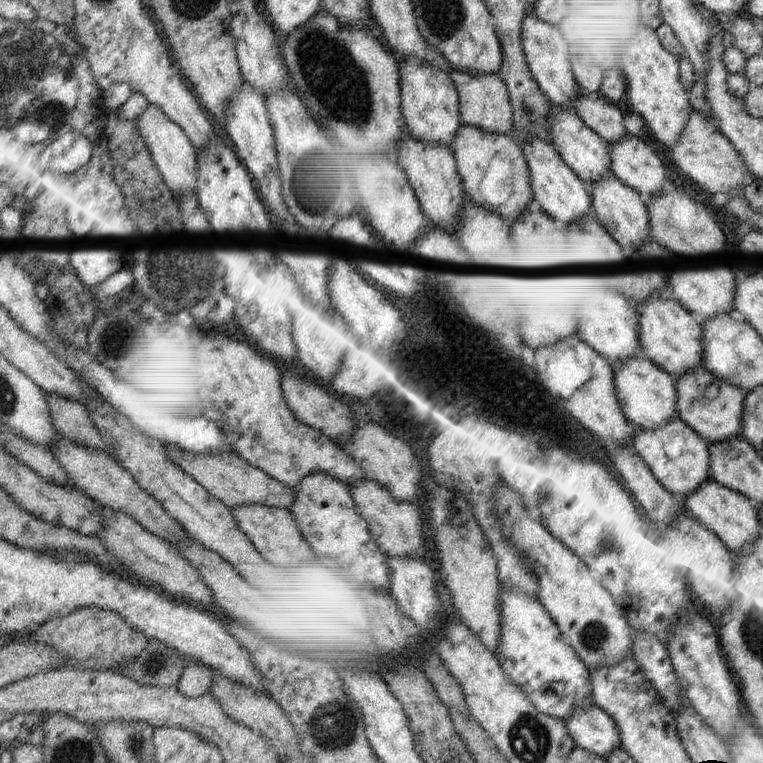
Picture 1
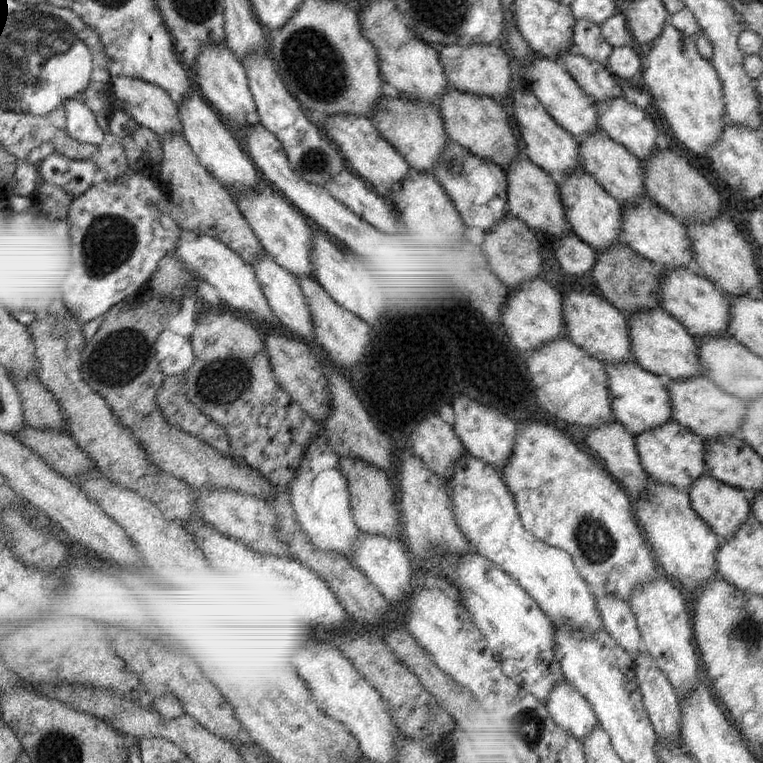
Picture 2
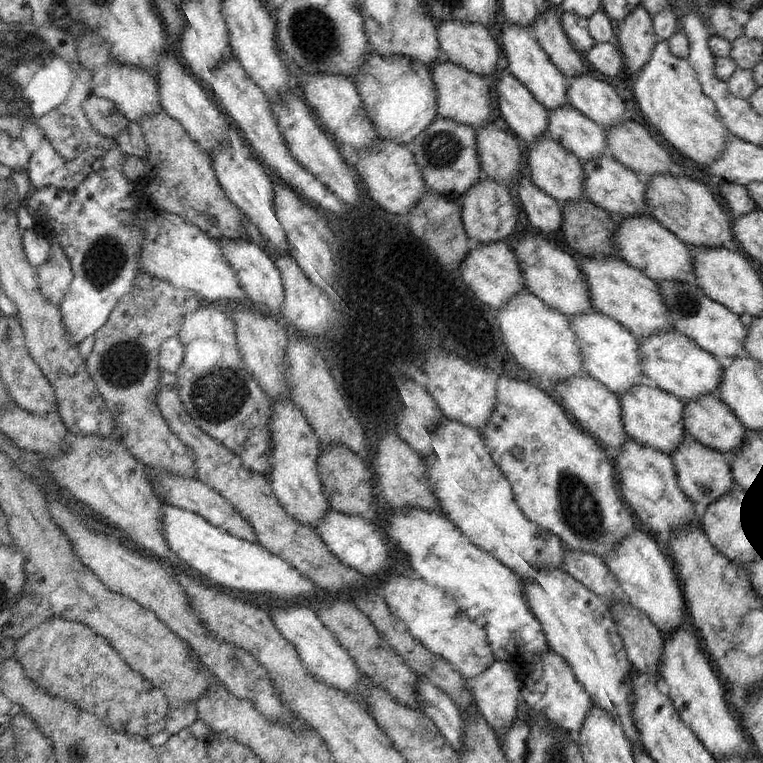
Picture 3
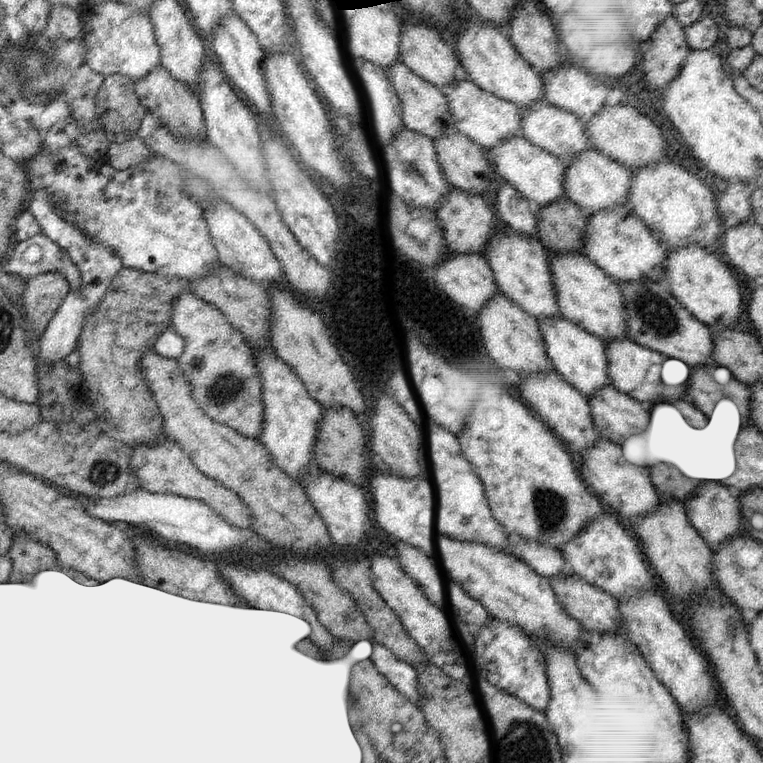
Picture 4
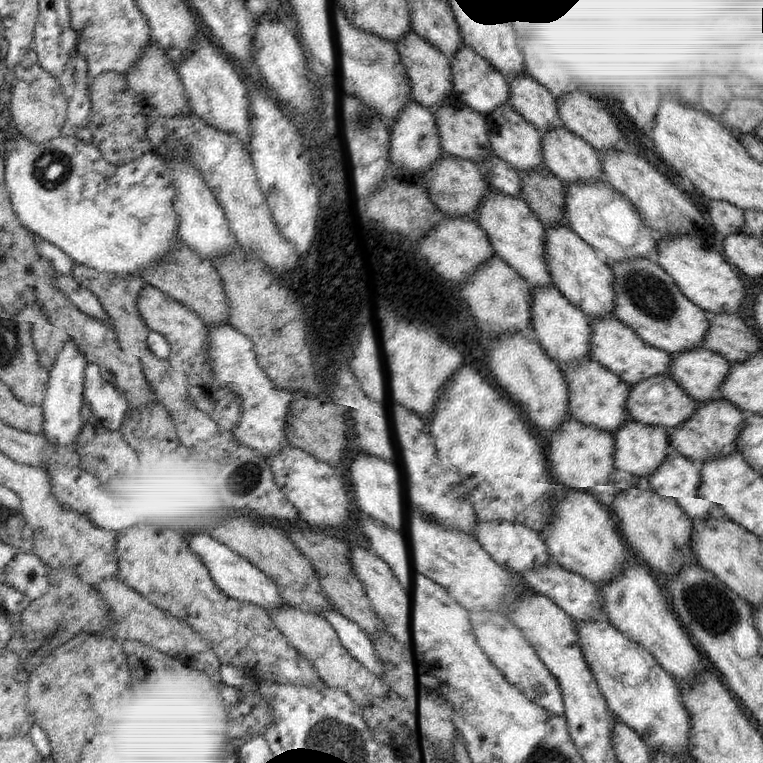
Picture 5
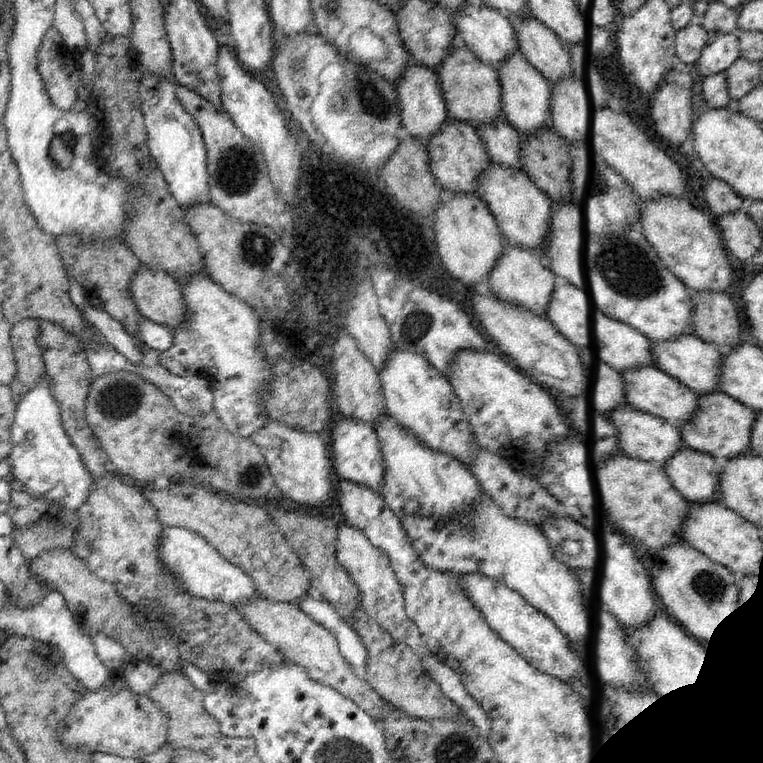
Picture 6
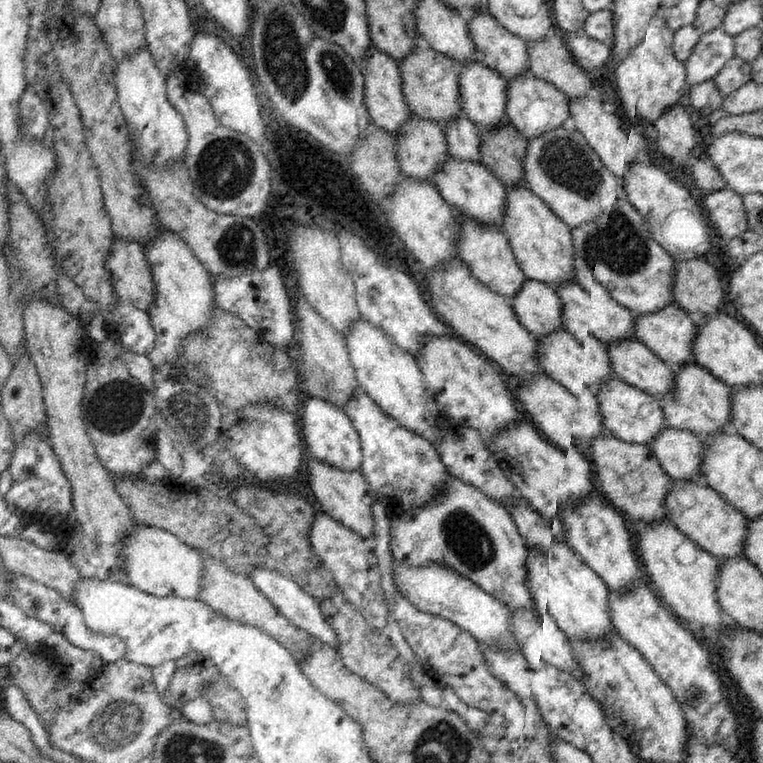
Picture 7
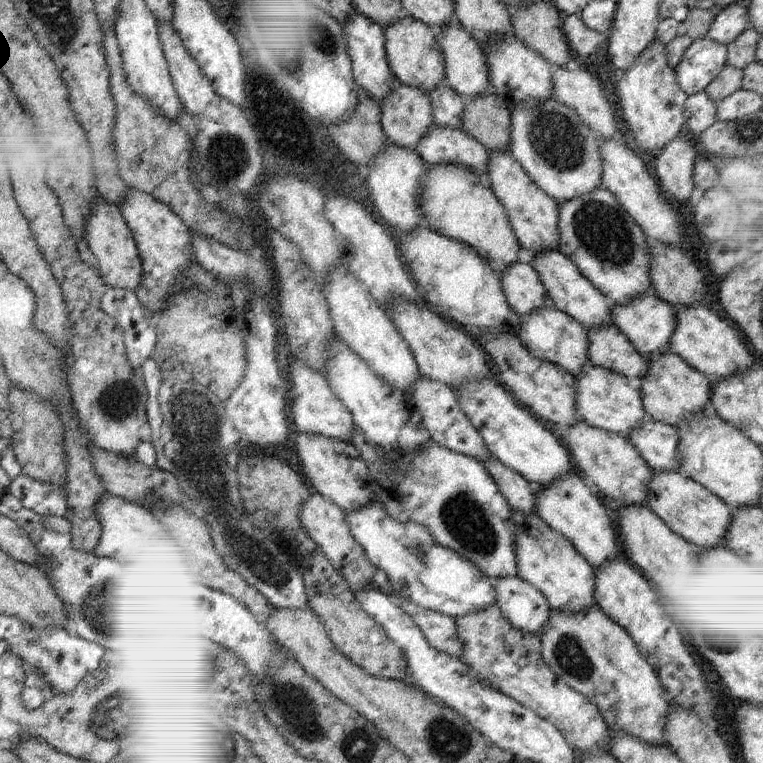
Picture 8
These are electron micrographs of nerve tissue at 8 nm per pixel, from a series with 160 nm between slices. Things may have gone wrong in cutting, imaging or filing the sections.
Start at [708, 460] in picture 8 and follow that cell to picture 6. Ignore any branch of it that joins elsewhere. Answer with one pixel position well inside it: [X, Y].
[746, 472]

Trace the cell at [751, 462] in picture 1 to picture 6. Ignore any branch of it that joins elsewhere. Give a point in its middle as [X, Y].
[653, 392]

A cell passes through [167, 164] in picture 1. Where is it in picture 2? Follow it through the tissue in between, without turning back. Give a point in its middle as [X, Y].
[149, 105]

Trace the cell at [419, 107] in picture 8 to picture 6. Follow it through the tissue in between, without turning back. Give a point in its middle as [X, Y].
[458, 158]

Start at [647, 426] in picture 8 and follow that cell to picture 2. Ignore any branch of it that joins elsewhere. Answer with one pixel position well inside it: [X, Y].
[760, 561]

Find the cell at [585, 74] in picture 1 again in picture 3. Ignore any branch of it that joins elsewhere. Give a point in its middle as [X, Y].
[577, 30]

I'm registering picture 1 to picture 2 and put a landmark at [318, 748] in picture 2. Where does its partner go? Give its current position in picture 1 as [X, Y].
[330, 723]

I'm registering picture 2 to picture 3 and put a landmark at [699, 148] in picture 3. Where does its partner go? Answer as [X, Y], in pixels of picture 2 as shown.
[717, 156]

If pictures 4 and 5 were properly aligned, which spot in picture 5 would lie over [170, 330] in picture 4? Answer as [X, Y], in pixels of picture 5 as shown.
[157, 340]

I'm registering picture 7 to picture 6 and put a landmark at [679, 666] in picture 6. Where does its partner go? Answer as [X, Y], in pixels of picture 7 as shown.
[686, 674]

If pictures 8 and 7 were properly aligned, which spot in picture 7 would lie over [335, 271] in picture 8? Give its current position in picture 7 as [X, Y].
[334, 279]

